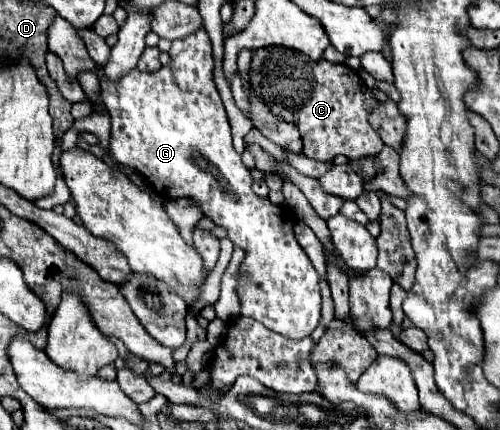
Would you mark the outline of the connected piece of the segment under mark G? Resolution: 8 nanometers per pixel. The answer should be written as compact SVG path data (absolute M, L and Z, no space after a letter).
M197 31L187 39L173 41L169 57L171 61L159 71L139 73L139 69L133 69L117 83L109 83L107 79L103 79L103 105L107 107L113 123L109 151L117 163L139 171L151 183L157 195L167 199L195 201L201 207L203 215L209 217L217 227L223 227L229 241L245 251L245 259L239 265L237 281L241 315L251 317L263 323L267 329L289 339L309 337L311 331L319 325L321 317L319 275L307 253L295 239L293 213L289 209L287 213L283 213L281 207L273 205L267 197L255 195L251 189L251 171L243 165L241 155L233 147L225 107L213 81L215 59L207 31Z

